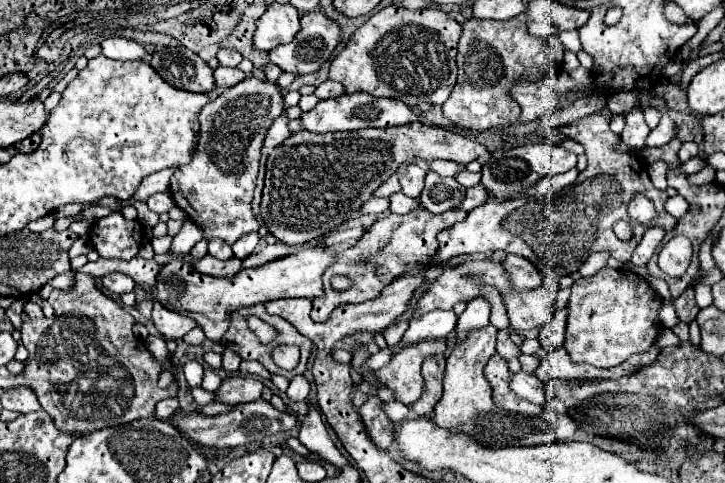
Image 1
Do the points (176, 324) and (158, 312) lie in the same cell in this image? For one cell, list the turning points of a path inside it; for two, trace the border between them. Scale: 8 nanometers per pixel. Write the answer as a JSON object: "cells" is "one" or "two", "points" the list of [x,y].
{"cells":"one","points":[[167,317]]}

